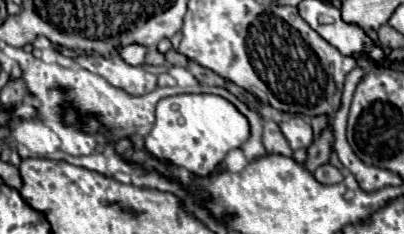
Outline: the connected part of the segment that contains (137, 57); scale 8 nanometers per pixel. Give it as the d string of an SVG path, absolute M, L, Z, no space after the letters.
M132 44L132 46L124 46L118 50L118 54L132 66L140 66L144 62L144 56L146 56L146 48L144 46L138 46L138 44Z

